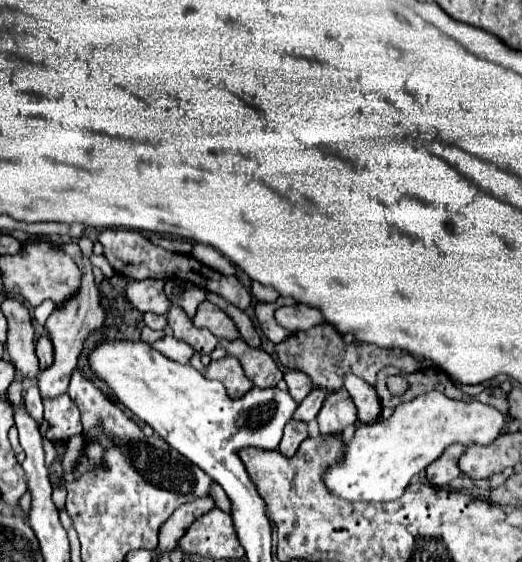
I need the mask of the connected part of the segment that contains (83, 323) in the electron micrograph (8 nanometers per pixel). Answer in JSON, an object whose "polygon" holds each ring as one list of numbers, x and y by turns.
{"polygon":[[67,243,63,245,65,253,73,257,73,261,77,263,77,267,81,269,81,285,77,289,77,293,73,293,73,297,69,297,69,301,65,301,63,305,59,305,57,309,53,309,53,313,49,315,47,323,45,323,45,329,47,329,47,335,53,343,53,351,55,351,55,361,49,369,45,369,39,377,37,377,37,383,39,383,39,389,41,389,41,397,49,399,49,397,59,397,63,393,67,393,67,385,69,385,69,377,73,373,73,369,77,367,77,357,81,353,81,347,83,347,83,341,87,339,87,335,101,327,103,321,105,321,105,307,101,303,101,293,95,285,95,277,91,273,91,261,89,257,85,257,79,249,77,243]]}

